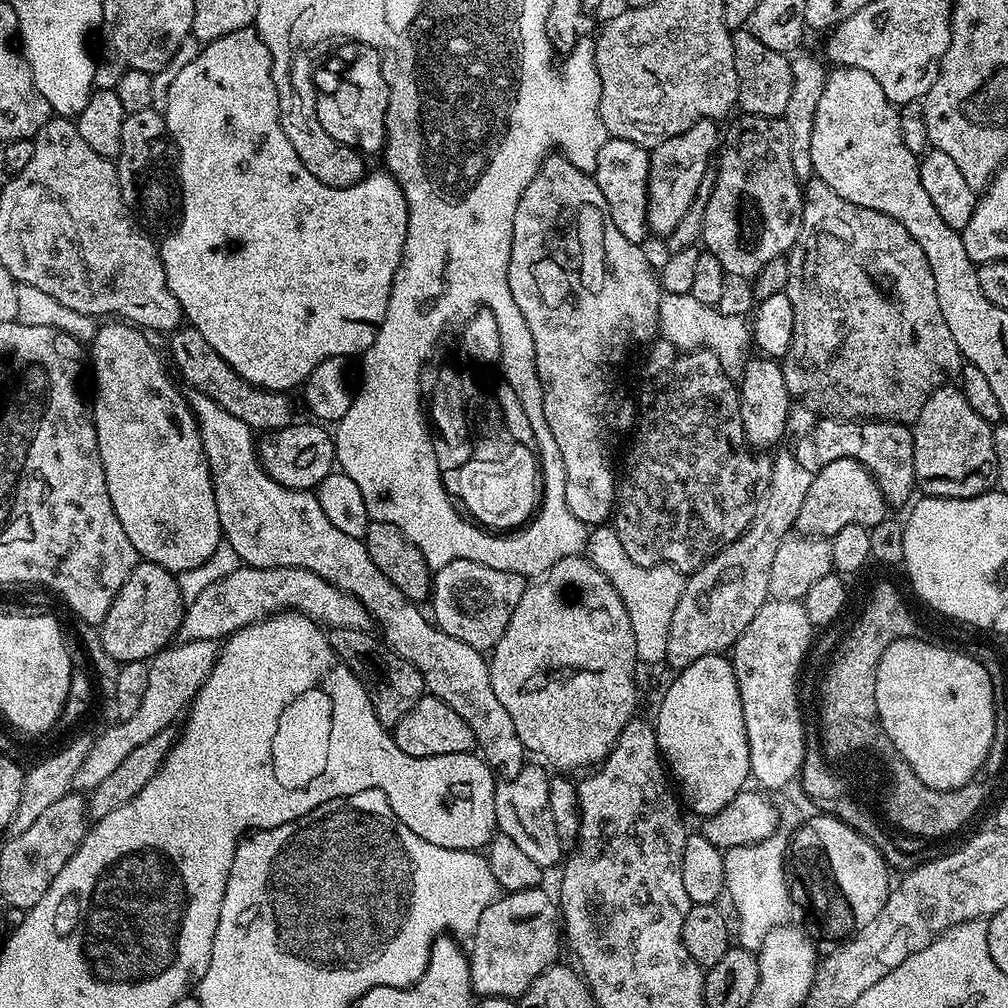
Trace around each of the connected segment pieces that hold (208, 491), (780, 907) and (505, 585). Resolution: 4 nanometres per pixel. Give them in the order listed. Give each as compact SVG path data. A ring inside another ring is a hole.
M104 322L97 327L96 337L90 341L90 368L92 364L93 370L96 371L96 401L94 399L91 401L90 411L96 427L102 466L106 470L106 486L110 502L114 506L118 522L122 522L122 530L126 530L126 538L130 538L137 557L143 558L149 564L162 566L167 572L179 574L186 570L194 570L195 565L202 566L204 559L212 556L215 548L222 542L222 533L218 510L212 502L212 479L206 466L206 454L202 450L202 438L196 419L188 407L187 399L182 398L182 392L180 396L179 390L176 389L177 381L175 379L172 381L163 366L156 364L156 352L151 348L152 344L147 338L149 339L143 331L134 330L133 325L127 322Z
M777 834L757 844L729 848L724 852L724 887L726 896L736 907L736 920L740 923L739 947L759 952L770 930L787 925L790 897L788 882L784 878L784 857L789 837Z
M455 560L435 569L430 616L436 627L458 638L458 642L466 642L471 648L491 650L502 638L510 614L514 614L514 606L518 606L518 598L522 598L525 587L525 577L513 572L494 570L473 560Z

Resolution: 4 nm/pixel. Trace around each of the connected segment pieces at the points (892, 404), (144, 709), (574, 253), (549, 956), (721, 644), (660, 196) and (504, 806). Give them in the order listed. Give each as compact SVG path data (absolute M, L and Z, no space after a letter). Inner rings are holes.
M815 178L807 181L802 188L804 194L804 221L800 227L799 250L787 257L788 286L787 293L794 306L794 334L790 342L790 350L782 358L780 369L786 378L786 390L789 397L811 406L817 413L828 418L841 420L892 420L895 424L911 425L918 418L922 406L926 406L926 398L934 394L934 390L945 387L948 380L957 375L962 367L962 357L954 338L950 334L950 326L946 326L946 318L942 318L942 310L938 310L938 294L934 290L934 274L930 270L930 262L926 262L926 254L922 254L922 246L914 238L910 238L910 230L902 226L894 218L857 204L846 202L826 182ZM820 267L836 272L836 293L829 300L820 301L820 295L828 288L828 280Z
M185 640L163 648L158 655L152 657L148 664L150 686L146 686L142 706L138 706L134 718L126 718L113 723L113 728L106 729L100 737L97 735L93 739L92 749L88 751L88 756L82 762L82 766L78 766L78 774L72 783L73 789L96 788L98 782L104 781L137 746L142 746L142 742L150 742L154 734L169 731L173 727L171 724L185 715L193 698L199 694L200 687L212 673L217 655L218 644L215 640Z
M549 154L545 156L544 161L540 164L539 170L534 174L534 178L530 182L530 186L526 186L526 190L522 194L522 198L518 198L518 210L514 210L514 234L512 235L512 249L510 250L510 262L508 263L508 281L510 282L510 294L514 294L514 303L518 306L518 310L522 310L522 318L526 318L526 326L530 326L530 338L534 338L534 358L536 359L536 373L540 379L542 386L542 406L546 414L546 426L550 426L550 434L554 434L554 446L558 446L558 454L562 458L562 466L564 467L564 477L566 478L566 506L570 506L570 514L574 514L574 518L578 518L586 526L600 526L605 523L613 515L614 505L616 502L616 486L618 483L617 473L612 473L612 460L608 457L608 448L604 445L604 435L608 432L608 415L612 412L612 407L615 406L616 400L612 397L612 380L608 375L612 372L612 367L615 364L620 364L624 360L624 355L627 354L628 348L635 346L639 340L648 340L652 342L657 339L658 329L660 326L660 298L662 289L657 273L654 271L654 264L648 261L648 256L643 251L645 250L641 245L630 242L630 238L622 238L622 233L618 231L618 226L614 226L614 222L608 216L608 210L603 205L604 199L602 198L602 190L598 190L596 185L595 175L578 170L578 166L574 166L574 162L570 162L562 154ZM552 284L552 288L556 293L553 294L552 300L548 296L544 296L544 292L540 287L548 288ZM576 284L584 292L596 292L596 296L592 296L589 300L576 300L576 296L572 291L575 290Z
M543 887L531 888L530 890L518 890L500 894L493 899L486 910L482 910L482 918L478 918L476 932L470 937L472 952L467 953L468 965L470 966L470 982L472 991L477 997L481 996L505 996L511 1000L523 996L536 979L547 968L552 967L561 959L560 944L562 948L562 924L558 919L558 904Z
M788 442L781 443L772 457L770 482L758 502L750 526L743 535L685 579L667 639L666 662L675 671L679 672L703 657L731 649L768 599L767 576L774 562L775 551L793 531L814 475L794 454Z
M703 120L694 122L690 130L678 134L674 138L666 138L657 148L651 149L648 165L648 231L653 237L667 238L678 226L678 221L690 210L690 202L694 202L694 194L698 194L698 186L702 182L702 174L714 160L718 148L717 121Z
M536 762L525 763L521 772L514 774L514 778L509 780L501 779L497 783L496 793L494 794L496 826L499 835L514 838L514 846L518 846L518 850L522 850L534 862L538 862L540 868L551 870L552 867L555 869L561 863L562 852L560 856L560 851L562 851L562 845L560 836L554 830L554 818L550 818L550 802L548 801L548 781L550 776L549 773L543 772L545 769L539 763L536 763L537 765L532 763Z

